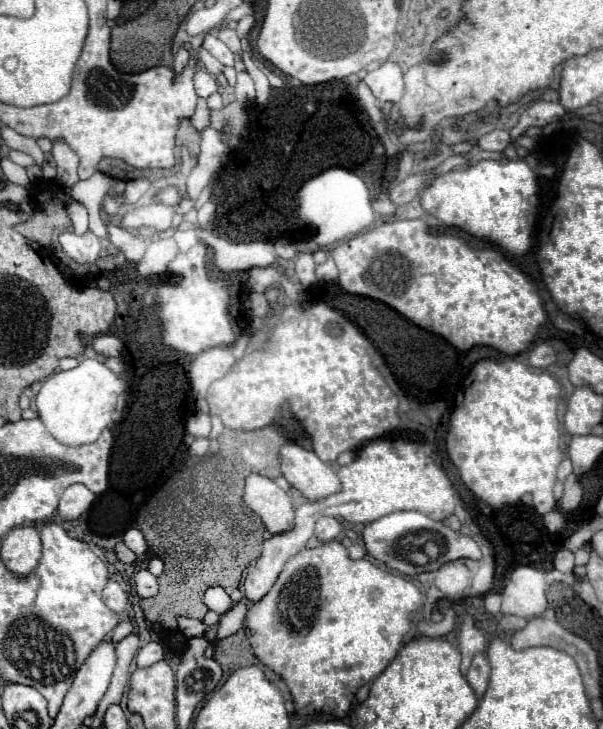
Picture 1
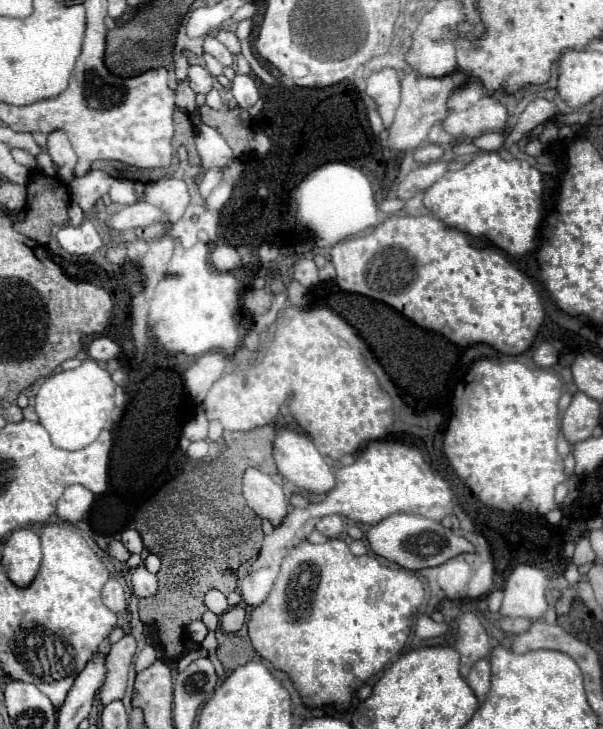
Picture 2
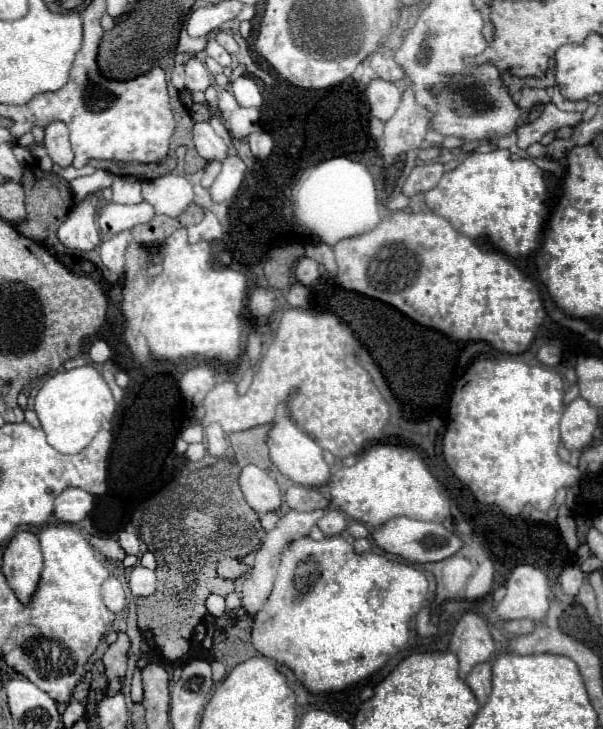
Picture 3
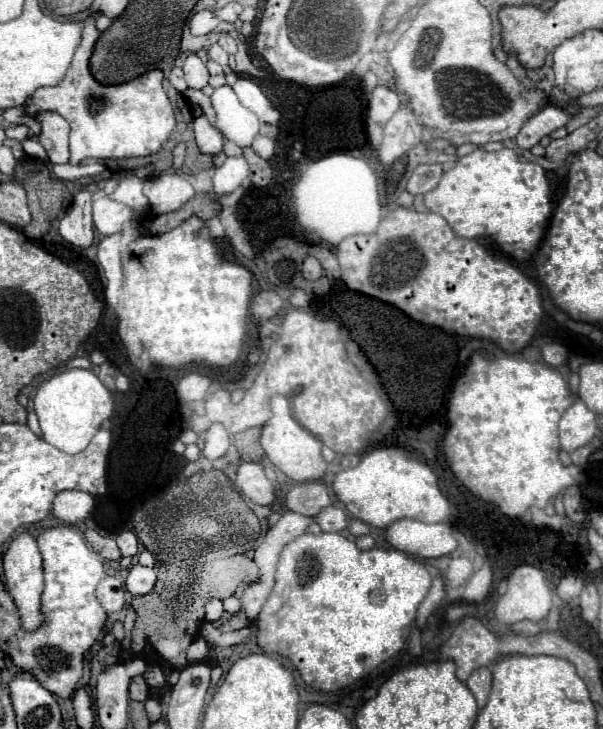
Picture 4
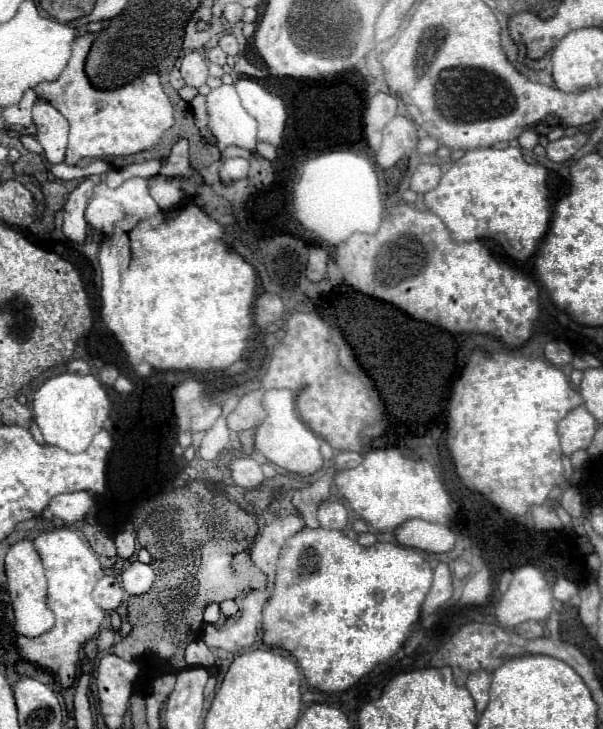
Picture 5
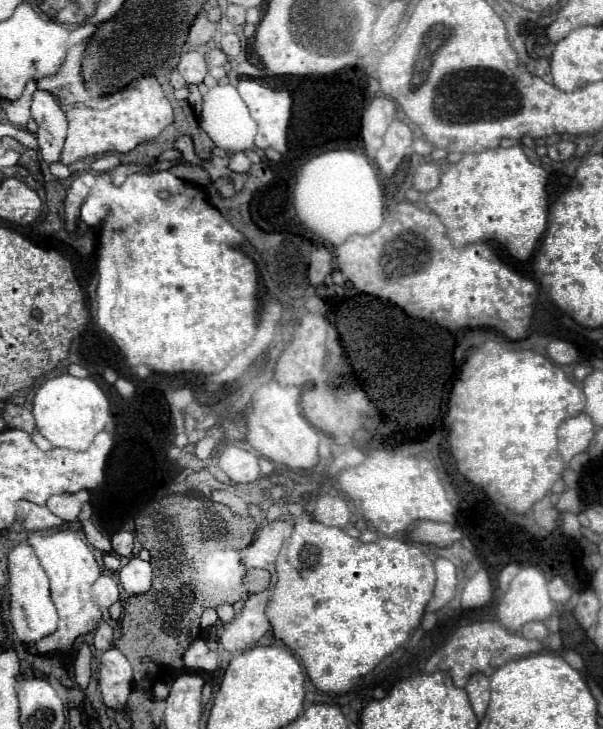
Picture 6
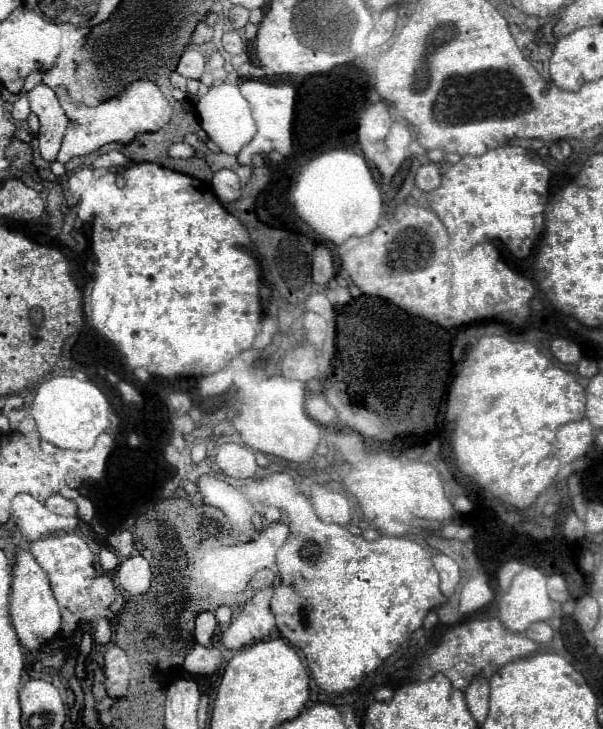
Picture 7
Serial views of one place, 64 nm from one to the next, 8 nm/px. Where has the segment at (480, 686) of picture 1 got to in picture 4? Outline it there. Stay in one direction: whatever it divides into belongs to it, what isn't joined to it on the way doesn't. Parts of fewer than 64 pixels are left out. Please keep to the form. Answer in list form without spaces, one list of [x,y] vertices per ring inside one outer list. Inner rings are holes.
[[[488,666],[476,668],[470,674],[470,678],[466,680],[466,686],[474,694],[474,698],[478,702],[478,708],[484,708],[484,704],[488,700],[488,694],[490,694],[490,688],[492,688],[492,672],[490,672],[490,668]]]

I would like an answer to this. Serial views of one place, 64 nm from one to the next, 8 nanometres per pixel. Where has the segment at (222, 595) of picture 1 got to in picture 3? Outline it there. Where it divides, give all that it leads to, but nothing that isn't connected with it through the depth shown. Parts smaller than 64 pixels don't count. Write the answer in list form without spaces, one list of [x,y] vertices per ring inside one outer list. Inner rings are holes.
[[[210,594],[208,596],[208,600],[206,600],[206,608],[208,608],[208,612],[212,614],[212,616],[222,616],[224,612],[226,612],[226,606],[224,606],[224,598],[222,596],[218,596],[218,594]]]

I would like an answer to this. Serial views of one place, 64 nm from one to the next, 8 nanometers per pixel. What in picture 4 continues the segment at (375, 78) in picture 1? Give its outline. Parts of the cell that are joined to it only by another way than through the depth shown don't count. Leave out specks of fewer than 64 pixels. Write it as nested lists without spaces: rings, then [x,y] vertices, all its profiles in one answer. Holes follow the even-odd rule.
[[[376,86],[368,98],[368,118],[378,124],[386,124],[400,108],[400,94],[390,86]]]

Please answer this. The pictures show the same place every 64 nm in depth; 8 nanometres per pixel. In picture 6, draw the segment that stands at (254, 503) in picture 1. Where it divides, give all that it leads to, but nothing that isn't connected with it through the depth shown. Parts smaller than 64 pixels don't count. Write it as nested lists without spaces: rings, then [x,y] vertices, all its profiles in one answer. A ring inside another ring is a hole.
[[[226,444],[218,454],[218,466],[228,474],[232,482],[254,482],[260,478],[258,456],[242,446]]]

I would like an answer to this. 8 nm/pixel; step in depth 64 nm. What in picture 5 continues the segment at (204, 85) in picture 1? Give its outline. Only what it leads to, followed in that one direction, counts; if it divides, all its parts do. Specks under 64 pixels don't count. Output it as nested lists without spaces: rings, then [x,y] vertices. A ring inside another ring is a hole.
[[[188,52],[182,58],[180,72],[182,72],[182,78],[186,80],[188,86],[200,88],[206,82],[206,78],[208,78],[208,64],[198,52]]]

